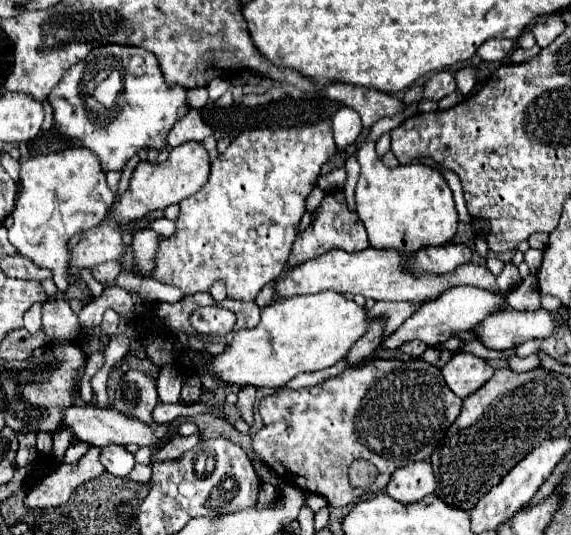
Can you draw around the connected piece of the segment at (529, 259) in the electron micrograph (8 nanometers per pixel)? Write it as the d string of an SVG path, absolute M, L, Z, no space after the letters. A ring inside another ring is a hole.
M529 248L529 250L525 252L525 262L527 262L527 266L529 266L531 274L539 272L539 268L541 268L541 260L543 260L543 250Z

